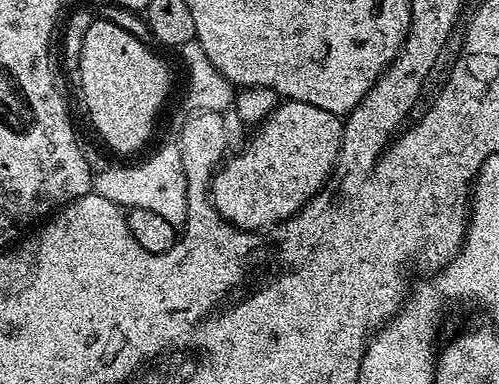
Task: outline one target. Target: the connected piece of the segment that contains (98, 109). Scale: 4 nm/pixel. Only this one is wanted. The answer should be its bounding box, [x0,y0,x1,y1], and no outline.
[79,19,169,152]

